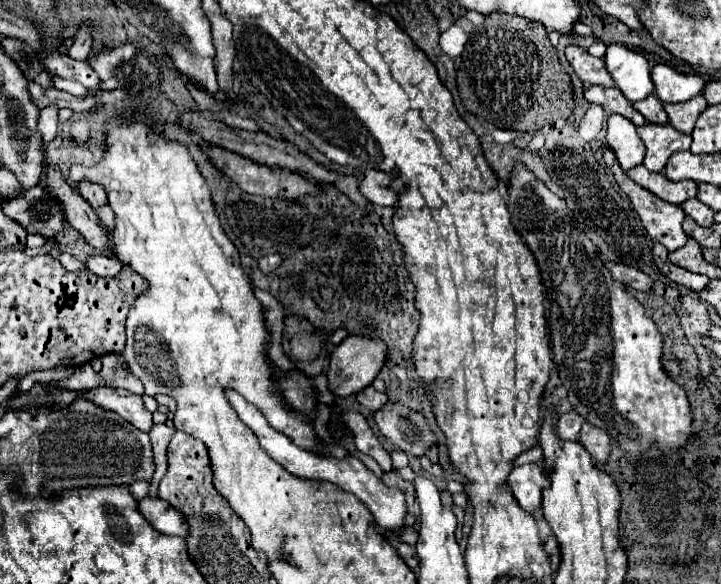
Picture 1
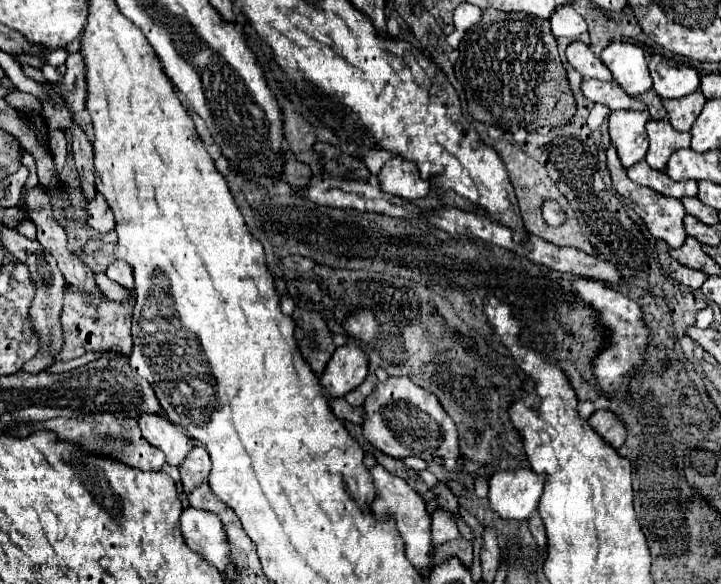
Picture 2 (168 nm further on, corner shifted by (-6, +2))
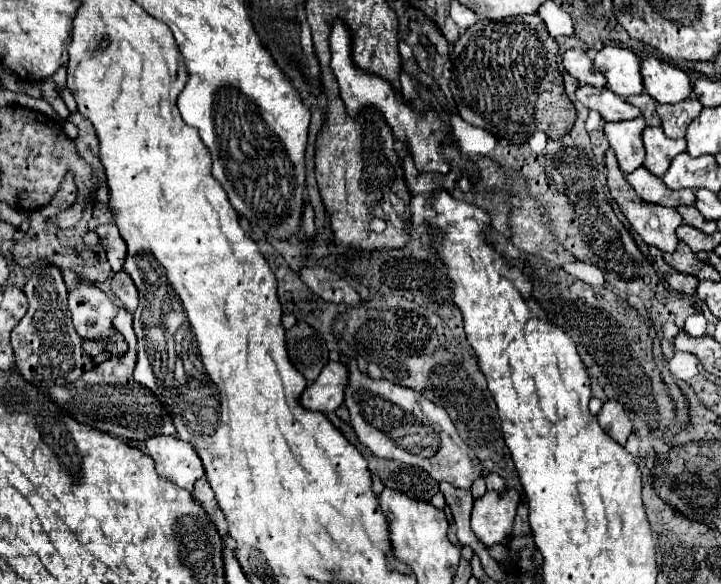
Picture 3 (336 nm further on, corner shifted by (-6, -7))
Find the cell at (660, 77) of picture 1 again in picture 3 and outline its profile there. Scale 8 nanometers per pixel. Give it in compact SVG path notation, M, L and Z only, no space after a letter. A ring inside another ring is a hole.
M656 57L642 59L640 73L646 93L658 103L680 103L692 95L690 77L682 69L668 65Z

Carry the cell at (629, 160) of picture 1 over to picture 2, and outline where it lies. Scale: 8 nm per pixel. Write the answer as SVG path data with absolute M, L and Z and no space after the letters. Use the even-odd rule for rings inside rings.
M612 112L610 114L610 138L618 150L618 158L624 168L630 168L638 160L644 160L648 152L646 122L650 116L646 112Z

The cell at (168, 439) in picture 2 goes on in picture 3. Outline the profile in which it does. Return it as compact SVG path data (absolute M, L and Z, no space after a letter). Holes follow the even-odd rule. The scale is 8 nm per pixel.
M158 435L148 439L146 447L156 463L156 471L162 477L174 481L178 487L192 491L194 483L204 477L202 461L190 443L180 441L178 437Z

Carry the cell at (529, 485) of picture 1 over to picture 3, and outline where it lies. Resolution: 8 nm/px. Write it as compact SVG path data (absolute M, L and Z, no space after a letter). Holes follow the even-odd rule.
M508 489L504 493L486 491L480 499L474 501L472 507L474 535L486 547L502 543L512 531L518 503L520 503L520 495L514 489Z

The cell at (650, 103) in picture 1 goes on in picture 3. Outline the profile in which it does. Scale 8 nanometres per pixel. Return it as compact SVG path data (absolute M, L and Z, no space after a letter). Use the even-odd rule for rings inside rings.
M640 93L640 95L632 95L630 99L626 99L630 105L636 105L640 111L642 111L642 115L644 115L644 119L646 119L646 123L648 125L660 125L660 117L656 115L656 101L650 97L650 95L646 95L646 93Z

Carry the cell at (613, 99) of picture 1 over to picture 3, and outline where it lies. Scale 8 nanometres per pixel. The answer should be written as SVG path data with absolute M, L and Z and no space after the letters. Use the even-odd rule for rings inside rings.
M582 85L576 89L576 99L584 107L598 111L606 121L626 121L626 119L634 119L640 115L638 107L622 101L608 87L596 89L592 85Z

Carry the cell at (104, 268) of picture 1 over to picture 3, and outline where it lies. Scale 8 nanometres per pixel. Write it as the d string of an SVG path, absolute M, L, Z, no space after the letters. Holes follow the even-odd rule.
M120 271L120 273L116 273L114 277L112 277L112 281L110 281L110 285L112 285L112 291L114 291L114 295L120 299L120 303L130 311L134 311L136 307L138 307L138 291L136 291L136 285L134 285L134 281L130 279L130 275L126 275L124 271Z

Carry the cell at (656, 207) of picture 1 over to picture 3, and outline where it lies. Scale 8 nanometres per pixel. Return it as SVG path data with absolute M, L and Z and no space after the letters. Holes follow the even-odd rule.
M612 149L606 151L606 169L608 169L608 189L614 197L614 201L618 203L618 209L622 211L622 215L630 221L632 229L642 237L644 243L658 247L664 253L672 253L678 245L678 237L676 237L676 227L682 223L682 217L678 215L676 209L670 207L662 207L662 205L648 205L646 201L642 201L636 191L628 185L628 181L624 179L624 173L620 171L618 163L616 163L616 155Z

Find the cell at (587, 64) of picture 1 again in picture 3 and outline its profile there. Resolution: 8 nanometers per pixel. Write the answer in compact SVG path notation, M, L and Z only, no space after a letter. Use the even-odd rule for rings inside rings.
M568 49L562 59L564 59L566 71L580 85L594 85L594 87L604 87L606 85L604 75L594 67L592 59L586 55L584 49Z

